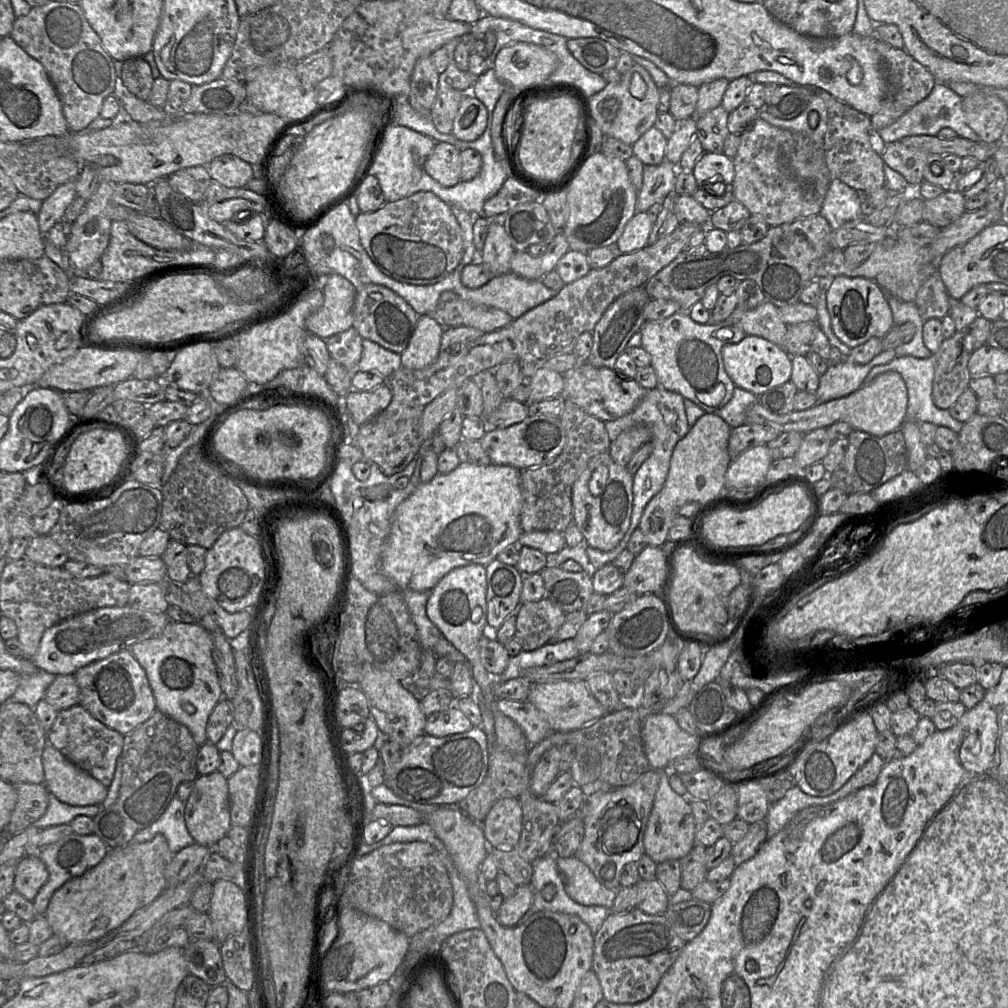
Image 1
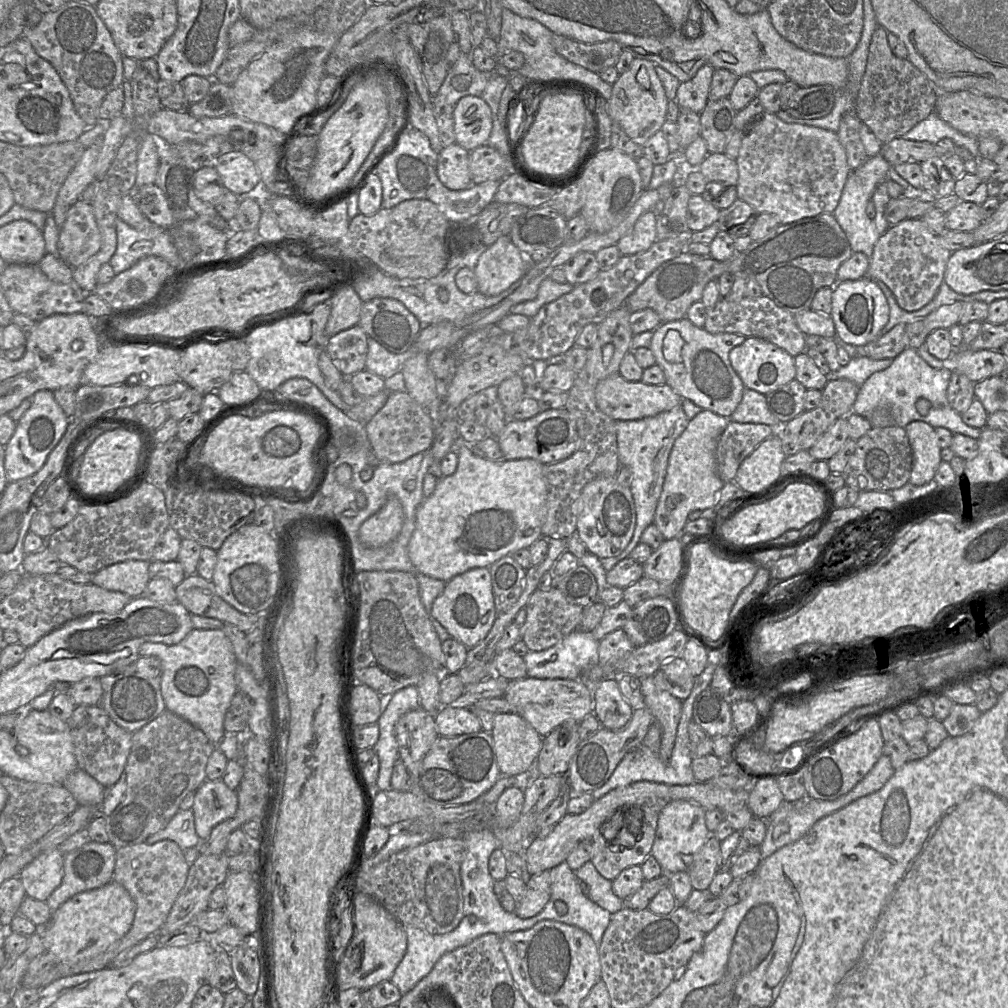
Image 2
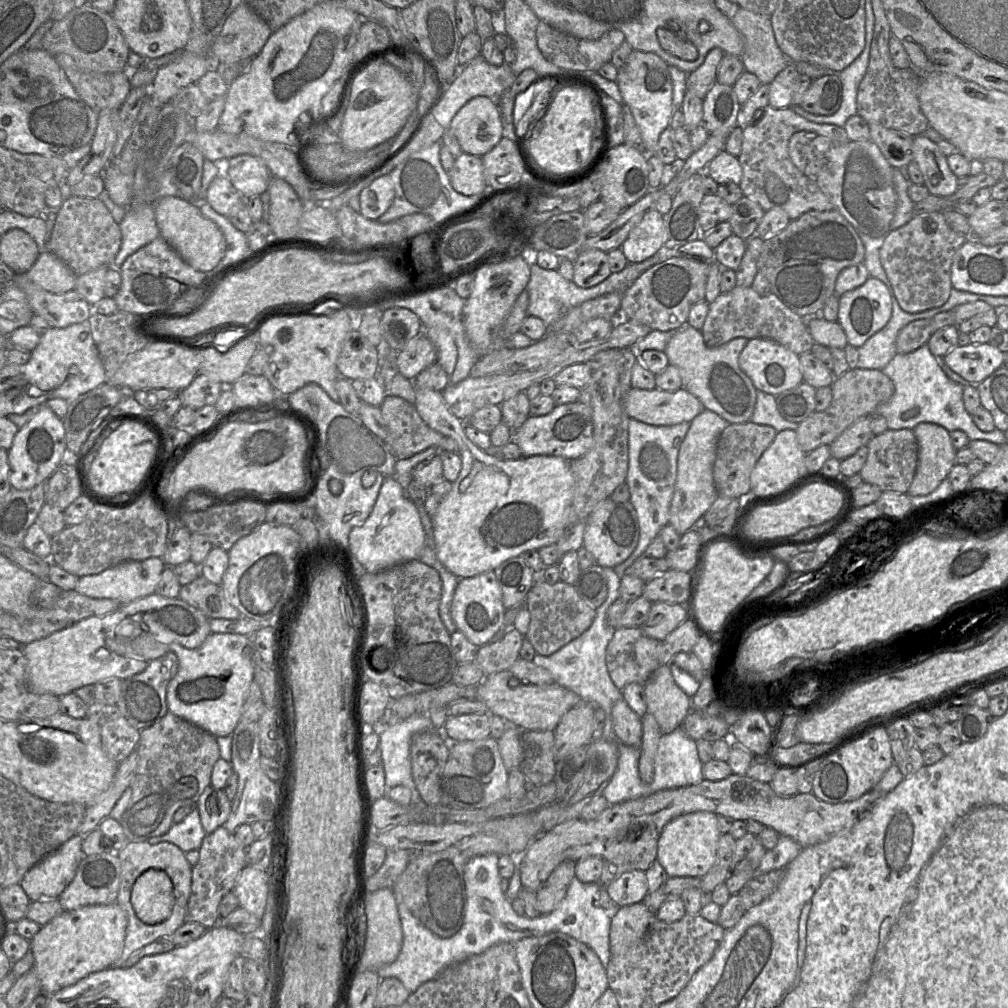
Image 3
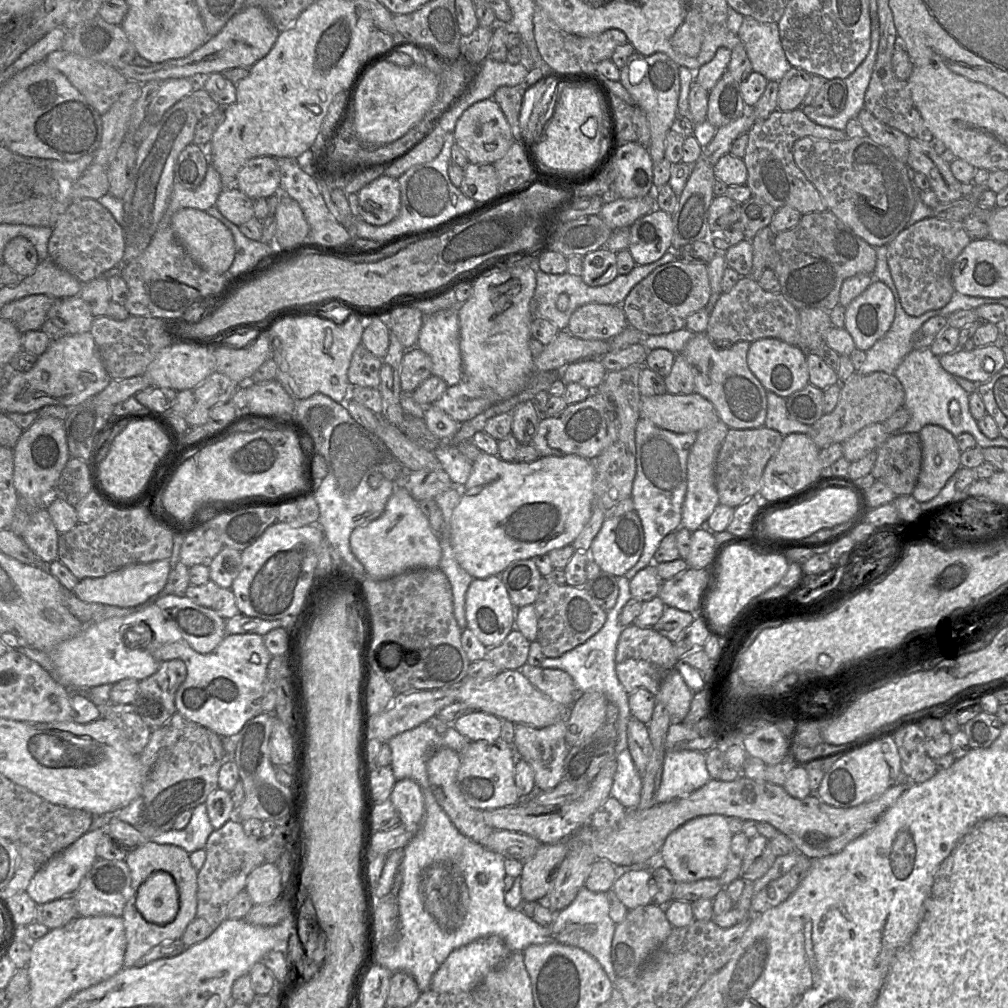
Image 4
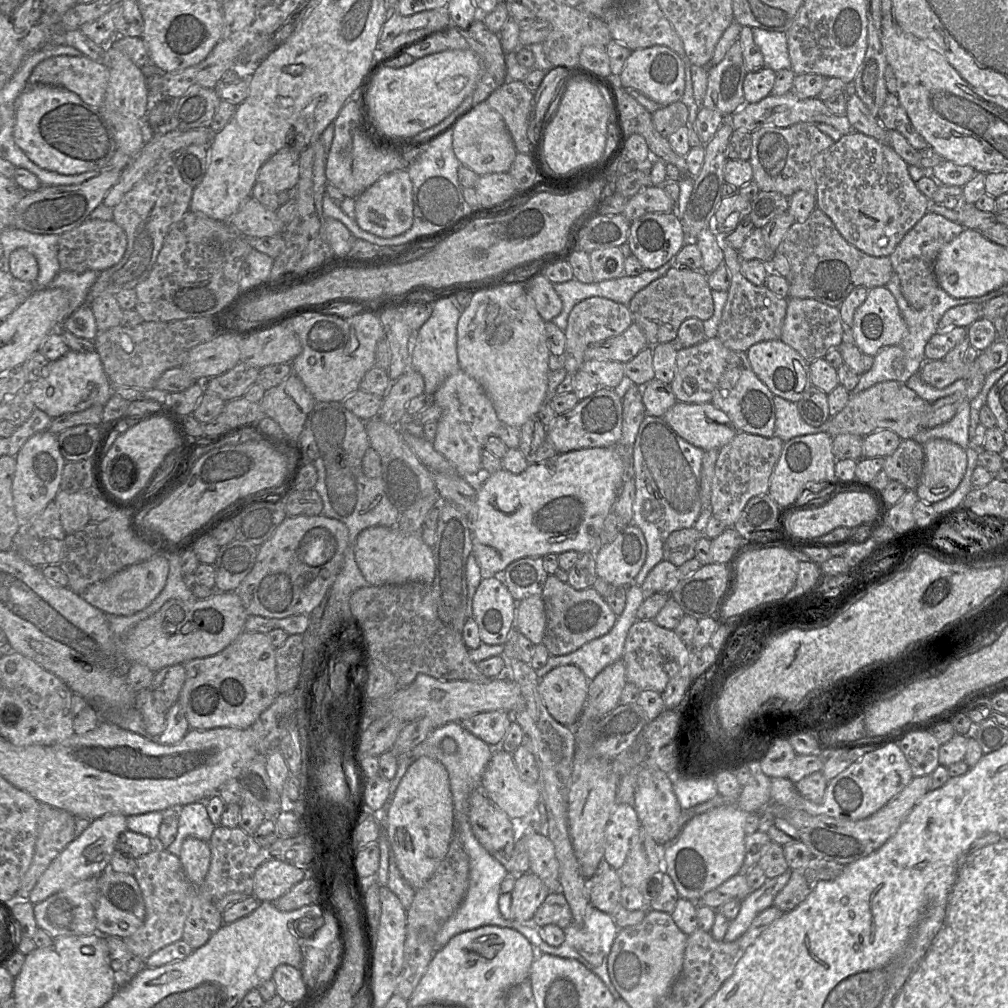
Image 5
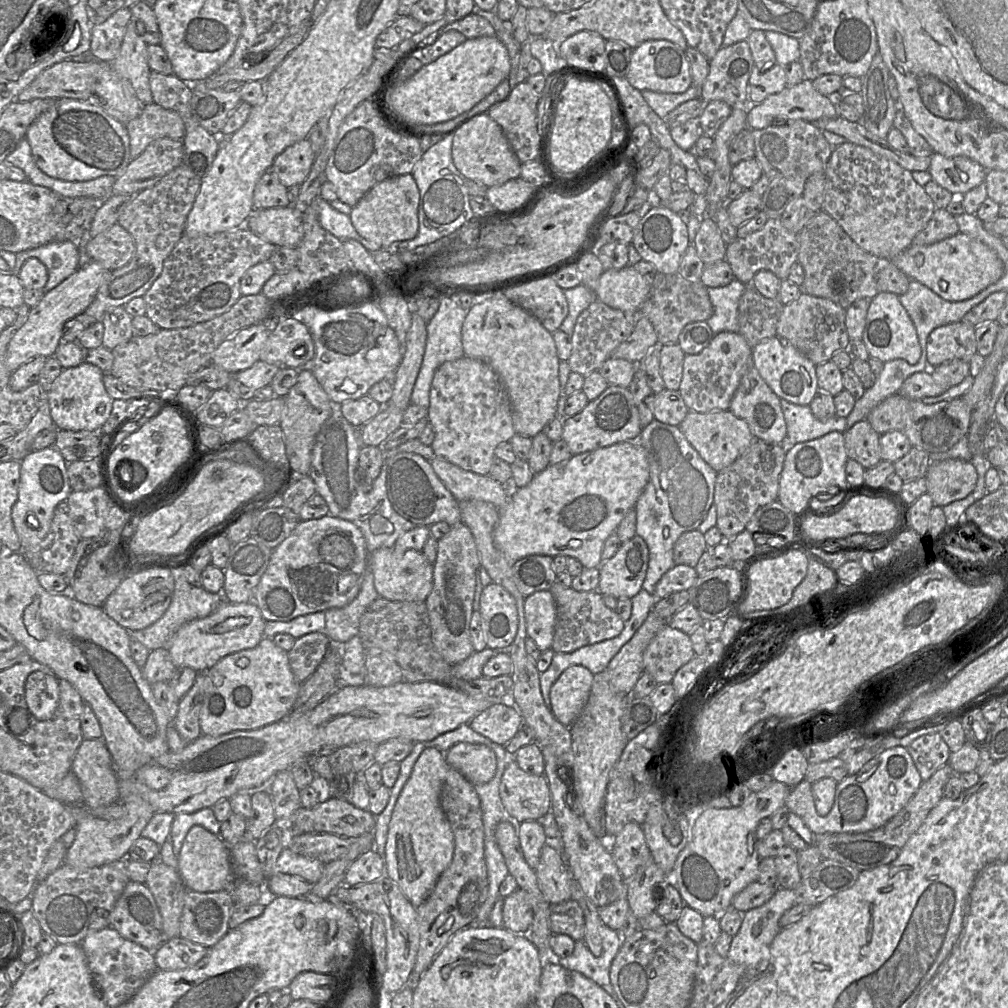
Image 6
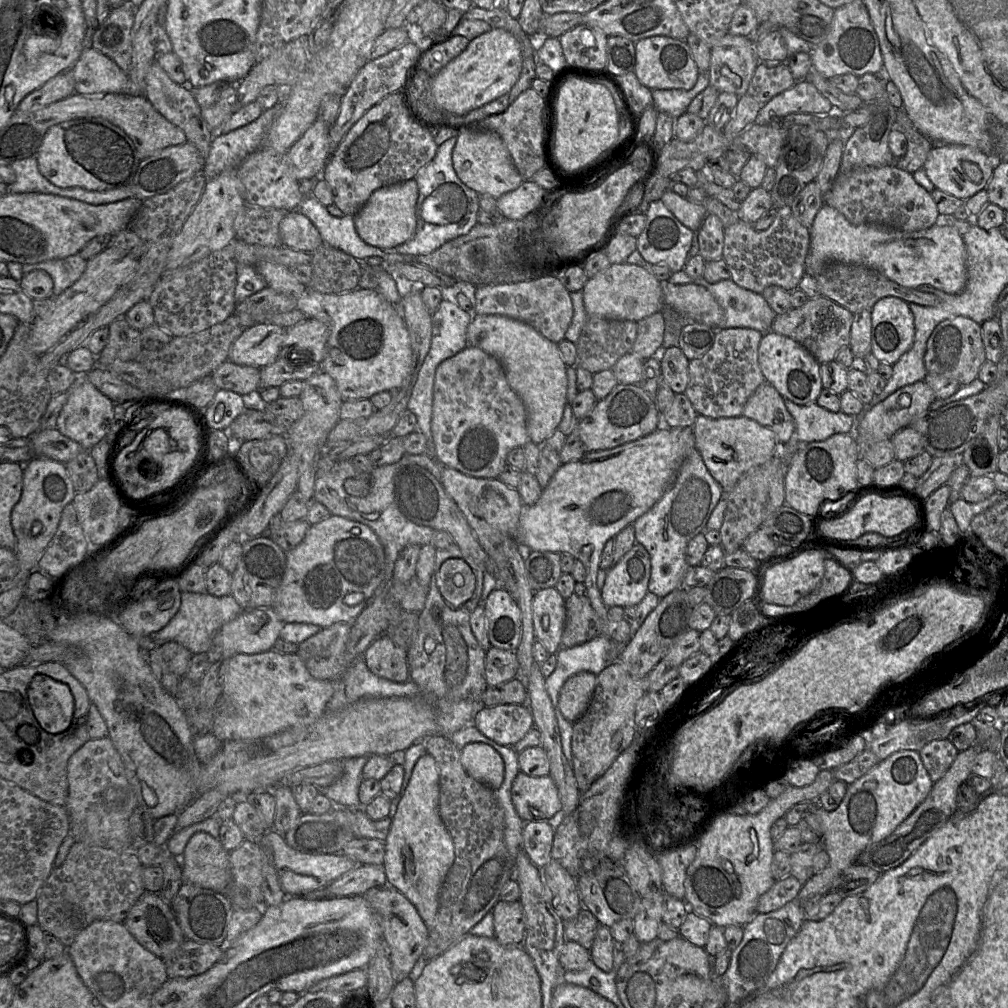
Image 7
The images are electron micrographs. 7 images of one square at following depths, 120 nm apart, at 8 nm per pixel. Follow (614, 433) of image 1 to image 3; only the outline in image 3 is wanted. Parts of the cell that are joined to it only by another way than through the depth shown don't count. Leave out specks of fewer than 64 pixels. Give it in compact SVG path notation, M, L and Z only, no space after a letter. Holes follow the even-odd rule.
M635 419L628 425L628 472L626 483L630 491L630 502L636 510L640 534L636 548L622 563L613 567L622 577L627 568L642 556L661 529L669 524L670 503L674 494L677 476L678 453L690 423L683 422L671 426L654 426Z

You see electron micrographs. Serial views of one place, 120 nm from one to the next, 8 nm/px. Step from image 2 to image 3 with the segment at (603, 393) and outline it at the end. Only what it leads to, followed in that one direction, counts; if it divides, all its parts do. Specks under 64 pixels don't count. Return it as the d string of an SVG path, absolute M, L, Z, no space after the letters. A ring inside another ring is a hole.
M632 387L623 399L623 408L630 419L654 426L671 426L683 422L690 423L705 410L700 400L684 388L676 391L664 391L657 387L652 390Z

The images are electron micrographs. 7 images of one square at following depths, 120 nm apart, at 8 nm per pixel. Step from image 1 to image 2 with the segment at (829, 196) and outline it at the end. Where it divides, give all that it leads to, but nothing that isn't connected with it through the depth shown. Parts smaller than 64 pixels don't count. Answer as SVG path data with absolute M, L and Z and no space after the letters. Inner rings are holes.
M880 152L876 156L870 157L858 169L851 171L844 185L838 206L832 213L850 241L852 250L864 253L869 259L872 257L877 241L883 234L879 233L874 219L867 215L866 206L874 195L876 187L880 183L891 179L889 176L891 166Z

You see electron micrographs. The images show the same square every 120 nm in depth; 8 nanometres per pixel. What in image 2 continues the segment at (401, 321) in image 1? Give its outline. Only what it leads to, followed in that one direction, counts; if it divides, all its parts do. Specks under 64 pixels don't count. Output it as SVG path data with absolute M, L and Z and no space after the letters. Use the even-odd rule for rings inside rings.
M373 298L362 304L358 324L388 351L406 356L421 331L419 320L398 300Z

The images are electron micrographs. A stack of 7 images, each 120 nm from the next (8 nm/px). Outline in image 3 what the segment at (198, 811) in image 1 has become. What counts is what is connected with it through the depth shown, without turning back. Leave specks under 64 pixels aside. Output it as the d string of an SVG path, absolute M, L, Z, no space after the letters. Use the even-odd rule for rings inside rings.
M207 786L197 801L201 824L207 834L222 826L231 812L232 801L223 789Z

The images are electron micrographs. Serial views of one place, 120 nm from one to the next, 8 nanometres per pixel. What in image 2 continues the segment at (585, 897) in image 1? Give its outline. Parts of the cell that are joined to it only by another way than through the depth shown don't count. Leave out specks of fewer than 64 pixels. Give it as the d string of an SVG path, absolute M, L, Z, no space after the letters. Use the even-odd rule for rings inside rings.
M591 861L574 871L580 881L588 887L588 898L611 914L621 910L623 900L617 897L612 882L600 875Z

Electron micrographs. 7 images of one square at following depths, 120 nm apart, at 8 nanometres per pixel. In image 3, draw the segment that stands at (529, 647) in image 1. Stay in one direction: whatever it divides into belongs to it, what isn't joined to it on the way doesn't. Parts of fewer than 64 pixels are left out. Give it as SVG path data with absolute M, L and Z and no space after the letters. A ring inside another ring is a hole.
M534 571L534 584L530 589L525 606L530 613L529 628L524 636L532 644L536 654L550 656L563 646L583 634L593 623L596 609L588 605L572 584L544 581L543 572Z

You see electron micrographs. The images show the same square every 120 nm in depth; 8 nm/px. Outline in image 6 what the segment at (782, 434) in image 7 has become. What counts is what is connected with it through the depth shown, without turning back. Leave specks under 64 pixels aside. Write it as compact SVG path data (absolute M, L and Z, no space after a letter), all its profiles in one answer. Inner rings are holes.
M750 364L730 402L729 411L743 419L754 437L771 443L781 443L787 436L787 427L780 398L760 376L754 364Z

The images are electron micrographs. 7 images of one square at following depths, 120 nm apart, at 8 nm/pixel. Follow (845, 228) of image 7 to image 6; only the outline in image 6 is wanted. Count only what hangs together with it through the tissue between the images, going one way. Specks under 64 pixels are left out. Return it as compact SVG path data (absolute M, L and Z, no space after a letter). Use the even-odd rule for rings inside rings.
M960 232L931 245L912 244L890 260L910 279L924 284L943 299L952 302L974 297L1004 274L1004 264L993 249Z

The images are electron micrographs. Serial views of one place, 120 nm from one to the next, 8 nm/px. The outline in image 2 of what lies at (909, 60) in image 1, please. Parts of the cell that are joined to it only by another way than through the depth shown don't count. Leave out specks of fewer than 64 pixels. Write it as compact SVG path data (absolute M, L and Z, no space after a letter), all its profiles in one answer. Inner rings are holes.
M878 26L872 34L865 73L855 101L855 113L881 143L902 137L935 110L937 89L907 59L896 57L888 44L887 31Z

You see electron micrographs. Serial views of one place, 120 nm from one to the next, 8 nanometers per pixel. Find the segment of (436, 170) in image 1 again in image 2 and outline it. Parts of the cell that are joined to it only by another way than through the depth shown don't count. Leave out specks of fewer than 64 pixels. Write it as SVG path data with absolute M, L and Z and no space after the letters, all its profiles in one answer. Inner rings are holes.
M457 143L444 147L437 156L437 176L450 190L468 188L472 184L469 151Z

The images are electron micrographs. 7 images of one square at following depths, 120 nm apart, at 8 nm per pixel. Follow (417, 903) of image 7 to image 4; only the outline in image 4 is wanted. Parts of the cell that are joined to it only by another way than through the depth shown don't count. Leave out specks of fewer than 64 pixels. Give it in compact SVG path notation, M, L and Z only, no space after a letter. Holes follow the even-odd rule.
M411 779L398 780L393 786L389 801L393 804L400 823L414 836L419 831L425 814L420 786Z

